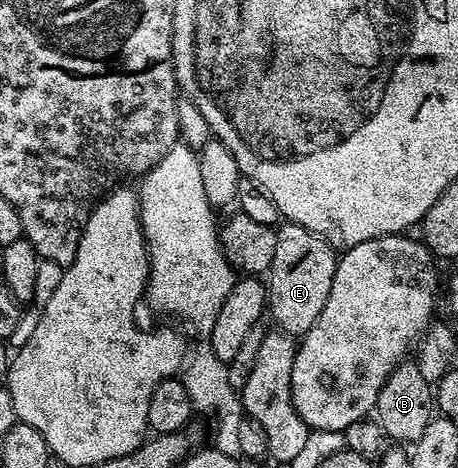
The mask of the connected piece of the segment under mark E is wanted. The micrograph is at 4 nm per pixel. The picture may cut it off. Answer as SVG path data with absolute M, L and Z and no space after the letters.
M283 222L276 232L276 251L268 270L268 315L278 322L275 323L277 330L291 337L301 337L316 325L316 317L320 317L320 309L324 309L328 293L332 293L332 277L336 273L339 256L326 240L295 223Z

